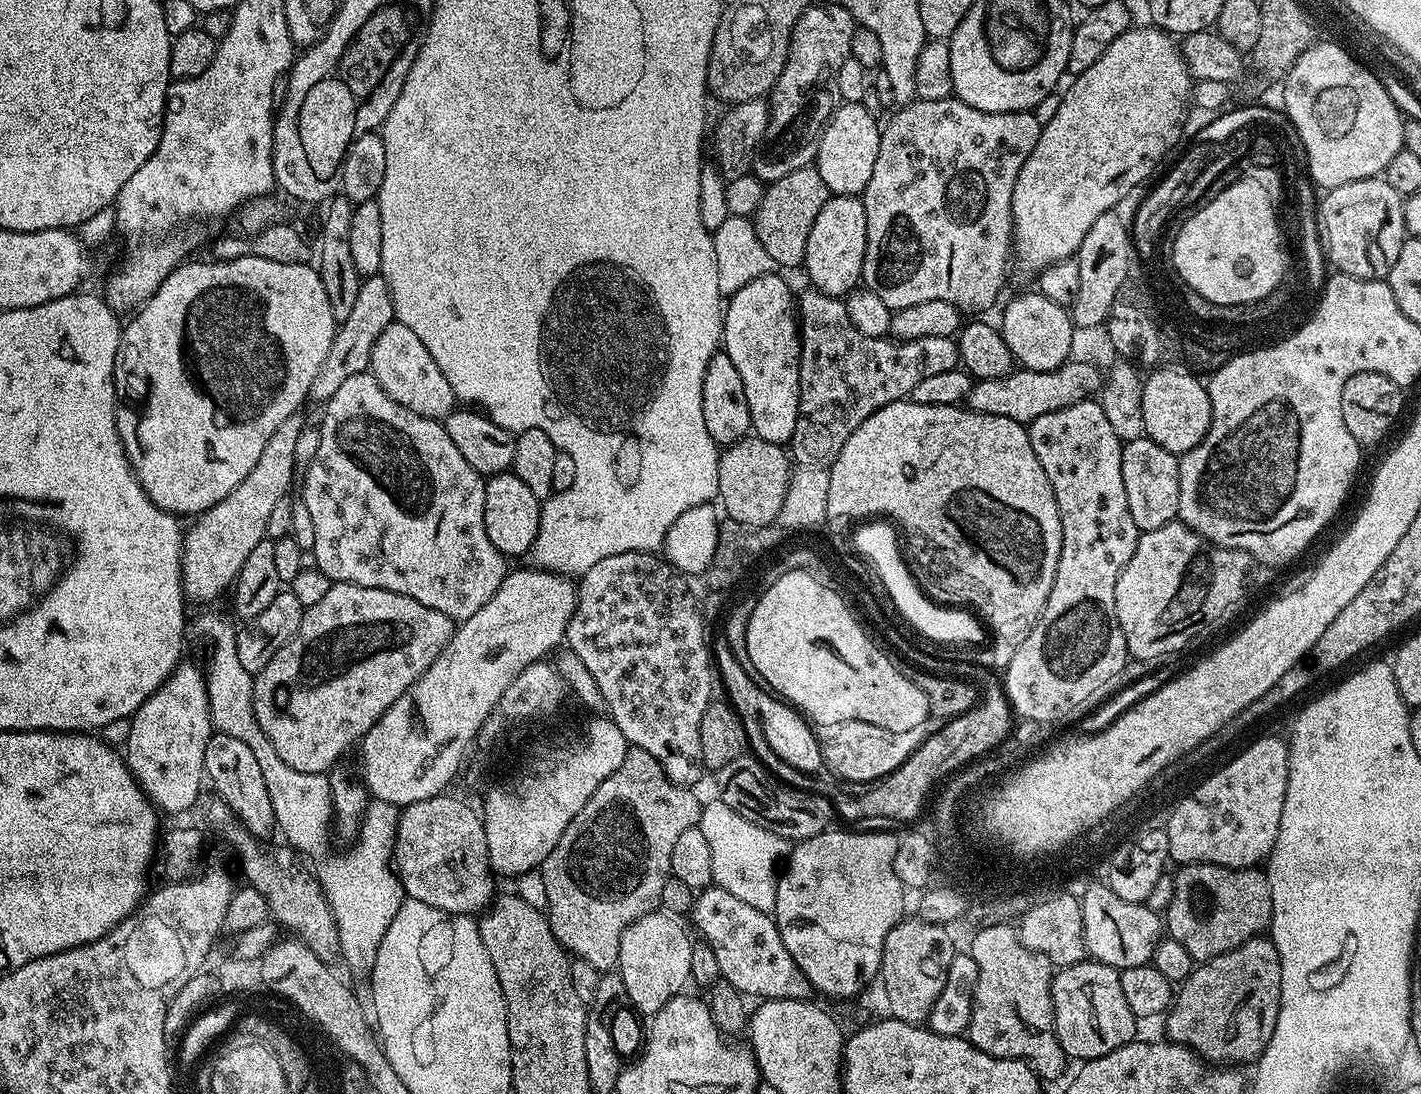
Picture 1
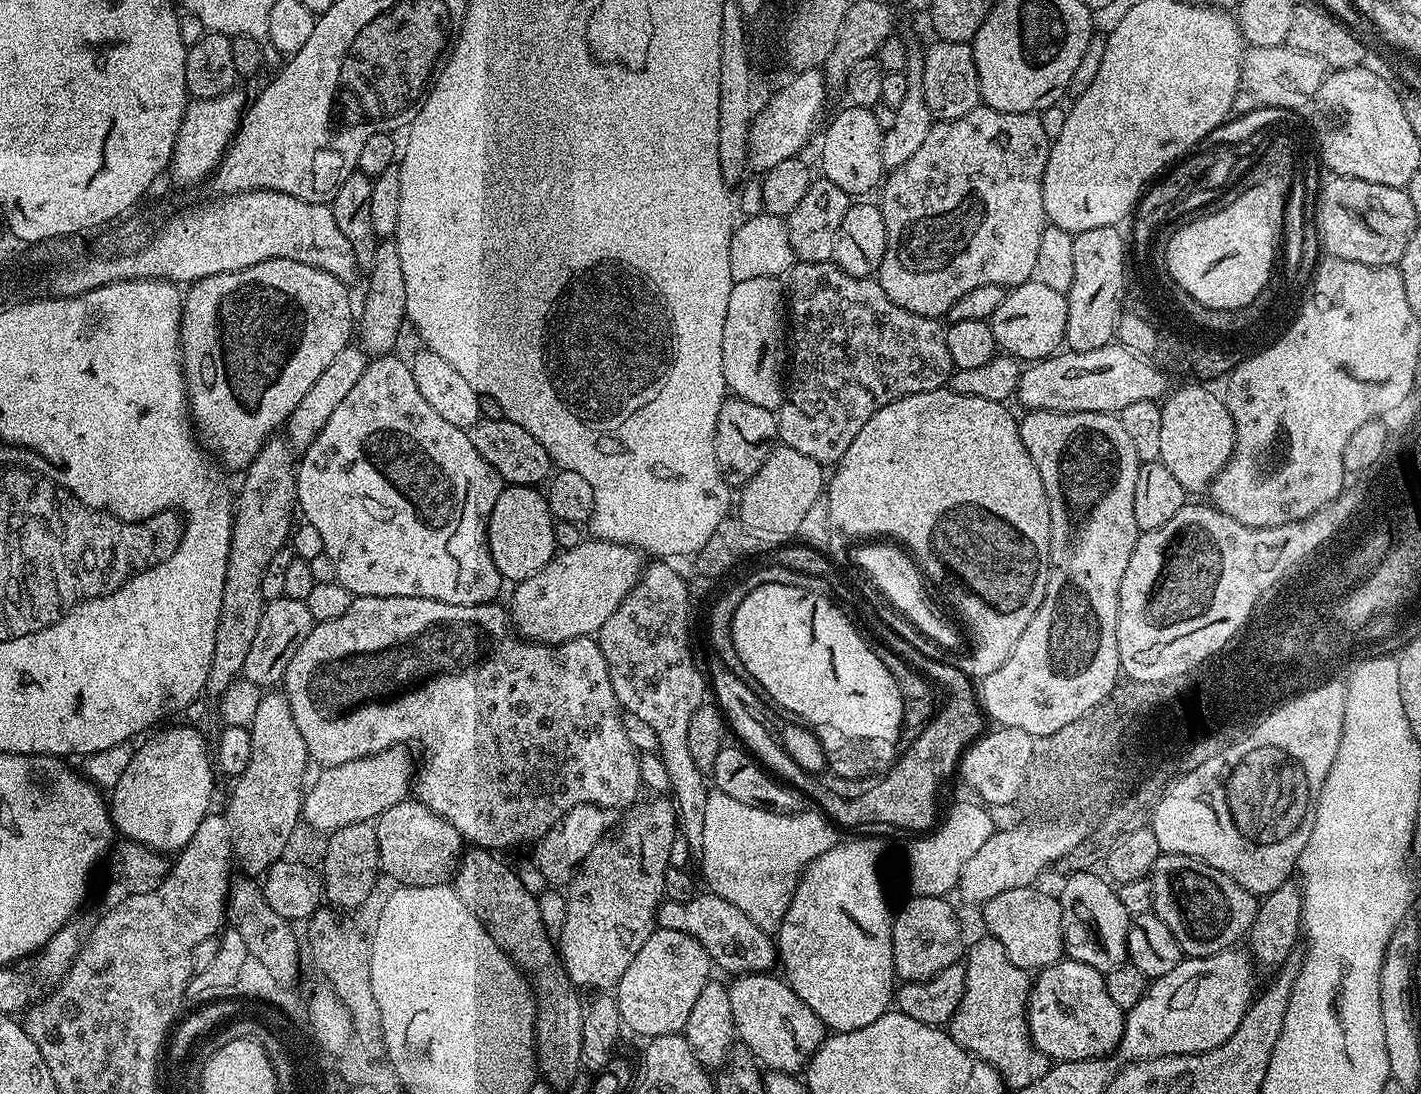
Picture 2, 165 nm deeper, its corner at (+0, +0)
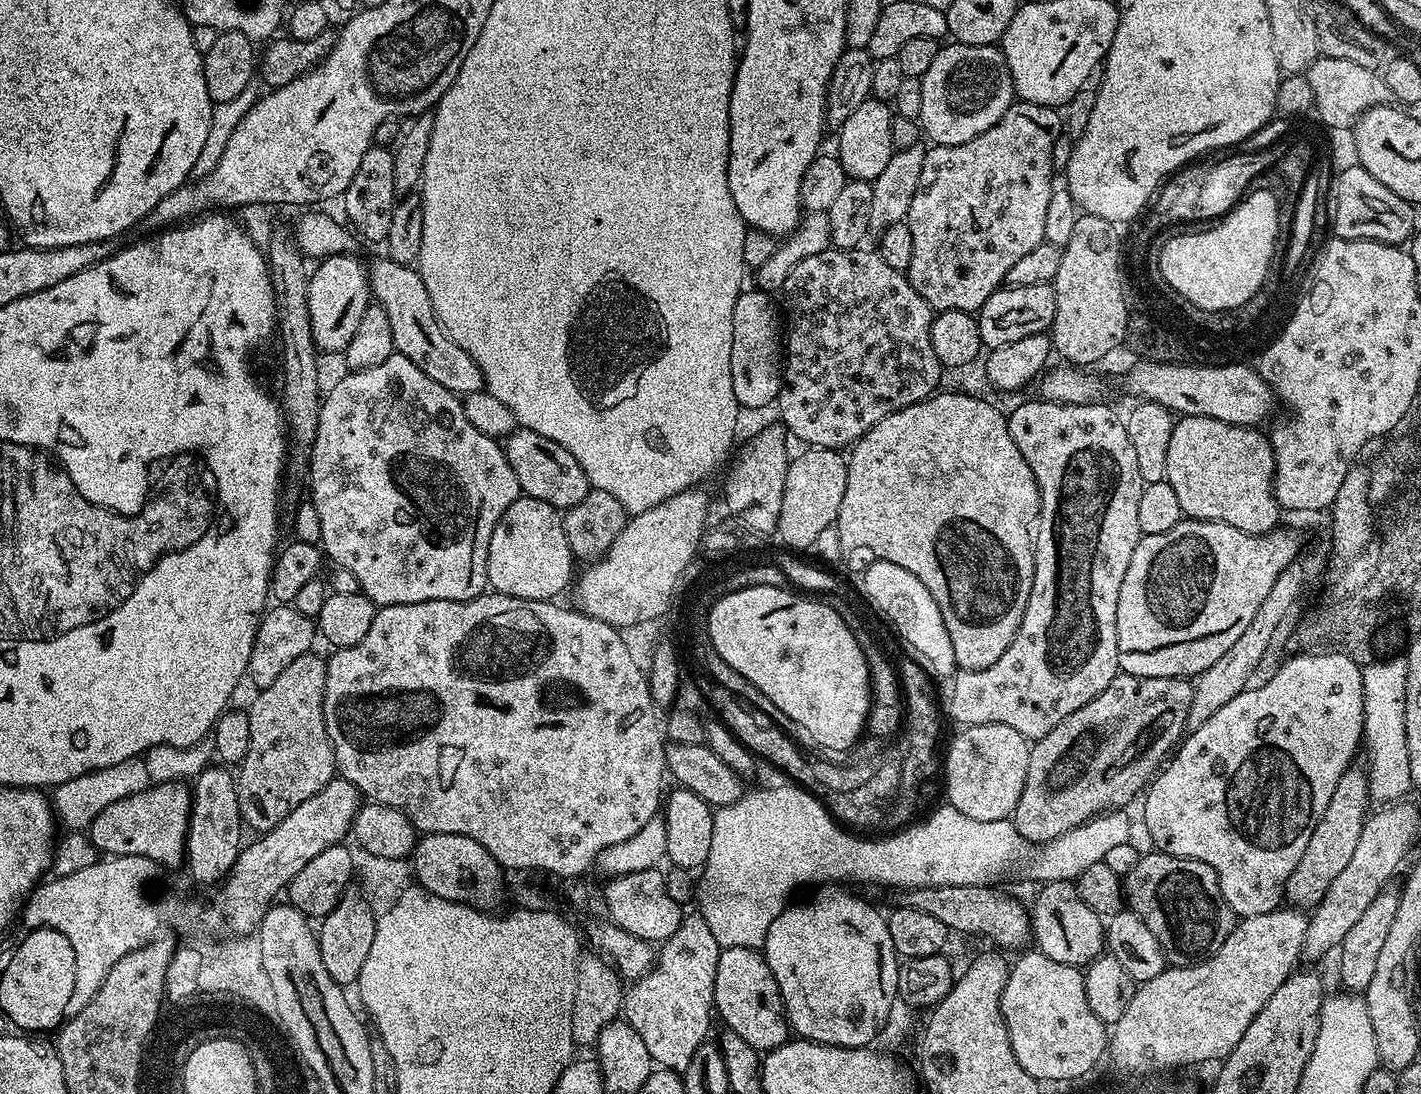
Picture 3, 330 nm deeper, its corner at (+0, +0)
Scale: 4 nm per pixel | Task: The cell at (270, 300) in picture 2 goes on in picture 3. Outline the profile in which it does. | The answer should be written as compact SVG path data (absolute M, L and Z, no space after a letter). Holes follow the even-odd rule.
M345 254L330 256L319 261L320 264L311 273L308 282L308 313L312 323L312 338L317 349L324 352L343 353L348 347L350 338L354 338L354 330L358 330L358 322L362 322L362 314L366 314L370 303L370 281L368 268L359 260L359 255Z

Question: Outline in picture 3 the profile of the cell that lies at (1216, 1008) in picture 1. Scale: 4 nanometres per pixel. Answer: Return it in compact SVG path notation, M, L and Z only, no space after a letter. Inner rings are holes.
M1349 766L1342 778L1338 778L1338 786L1334 786L1330 806L1326 806L1322 818L1318 818L1318 826L1314 826L1314 834L1310 834L1306 850L1302 850L1302 858L1298 858L1298 866L1294 866L1294 874L1290 874L1286 882L1284 894L1289 905L1301 910L1315 908L1326 894L1326 890L1330 890L1330 882L1334 882L1334 878L1342 874L1342 869L1354 855L1358 838L1362 835L1362 826L1370 815L1368 773L1363 767L1356 767Z

